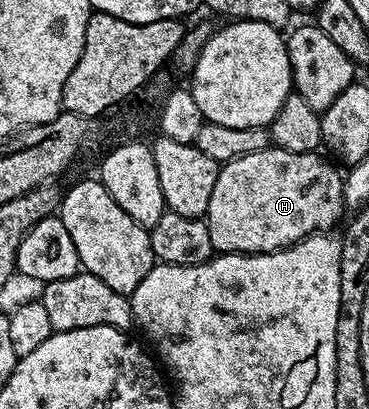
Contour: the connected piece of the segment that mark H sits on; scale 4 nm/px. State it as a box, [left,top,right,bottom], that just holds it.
[203,145,347,255]

